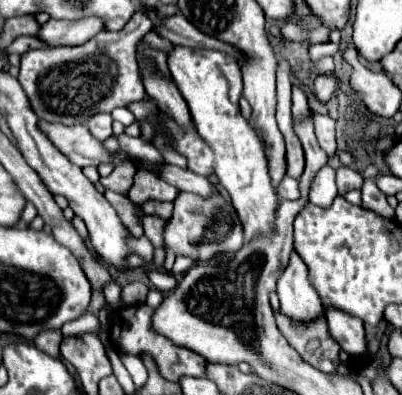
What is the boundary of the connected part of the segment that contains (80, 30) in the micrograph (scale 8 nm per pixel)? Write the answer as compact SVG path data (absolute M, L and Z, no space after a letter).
M86 16L82 20L50 20L40 28L40 38L50 46L78 46L104 28L104 20L98 16Z

